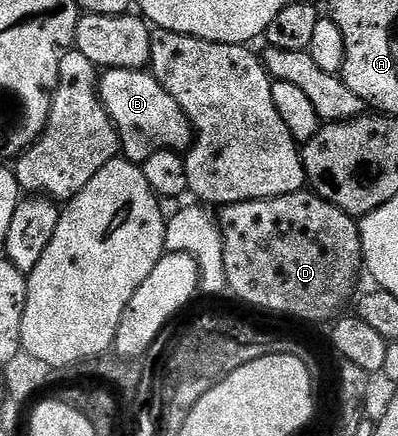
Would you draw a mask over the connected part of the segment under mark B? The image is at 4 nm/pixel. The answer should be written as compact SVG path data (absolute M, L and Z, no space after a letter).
M146 69L103 70L99 74L99 99L119 134L121 154L128 162L142 164L153 152L162 150L190 150L193 131L187 113Z

